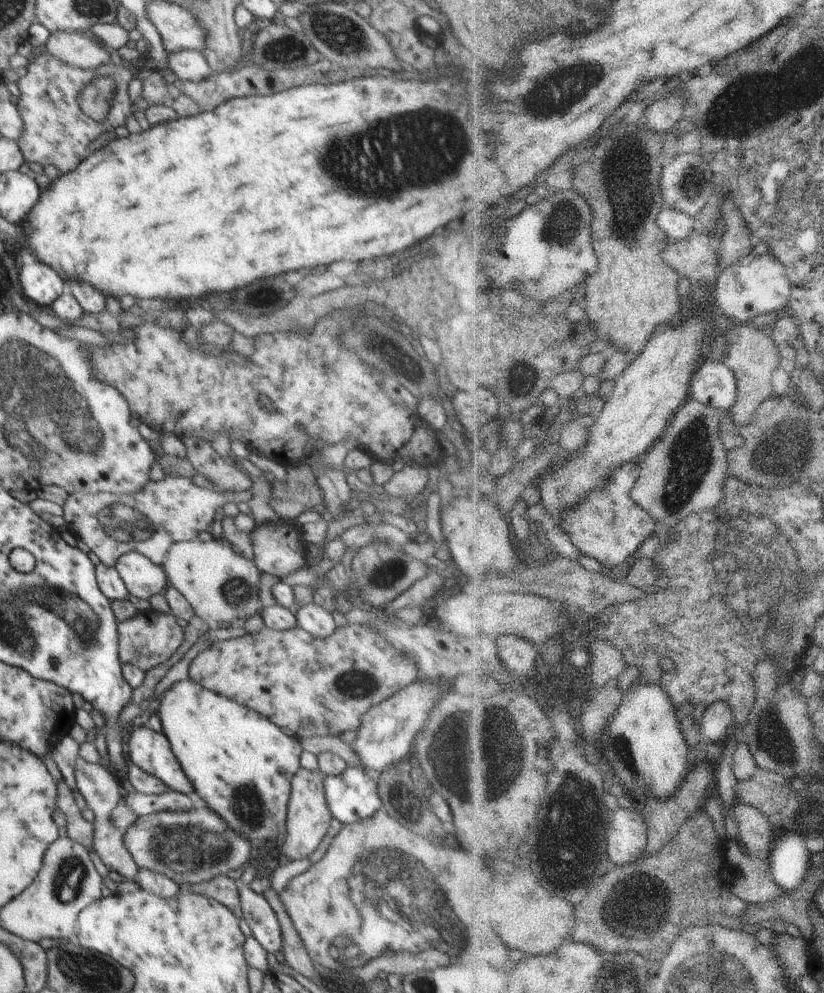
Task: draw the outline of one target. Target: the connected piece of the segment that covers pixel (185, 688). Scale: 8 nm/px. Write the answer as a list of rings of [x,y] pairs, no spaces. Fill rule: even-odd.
[[[190,677],[176,682],[165,692],[157,711],[162,732],[202,802],[214,810],[228,824],[228,828],[238,832],[242,838],[248,838],[255,848],[267,843],[274,843],[277,847],[285,832],[291,780],[301,767],[299,758],[303,748],[299,738],[284,734],[279,726],[257,710],[250,710],[234,700],[206,690]]]

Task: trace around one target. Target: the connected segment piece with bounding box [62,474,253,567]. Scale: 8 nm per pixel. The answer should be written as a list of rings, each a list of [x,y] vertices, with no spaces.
[[[168,474],[162,480],[148,480],[146,486],[130,495],[115,495],[114,493],[69,493],[63,510],[64,520],[67,527],[74,533],[77,540],[82,540],[90,552],[98,556],[104,566],[115,567],[118,558],[128,552],[138,552],[146,556],[150,562],[163,566],[168,549],[177,542],[191,541],[199,538],[200,532],[208,529],[208,526],[216,521],[219,513],[216,511],[222,508],[227,502],[248,502],[253,498],[251,489],[242,491],[226,491],[223,493],[201,488],[195,485],[188,477]]]

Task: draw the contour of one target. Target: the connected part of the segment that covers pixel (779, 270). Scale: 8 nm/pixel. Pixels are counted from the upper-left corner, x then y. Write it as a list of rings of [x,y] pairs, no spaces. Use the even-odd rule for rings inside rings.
[[[772,250],[762,256],[732,265],[722,271],[717,284],[716,298],[719,306],[728,317],[741,324],[752,324],[752,320],[760,314],[776,311],[783,315],[792,296],[792,282],[788,278],[787,270]]]

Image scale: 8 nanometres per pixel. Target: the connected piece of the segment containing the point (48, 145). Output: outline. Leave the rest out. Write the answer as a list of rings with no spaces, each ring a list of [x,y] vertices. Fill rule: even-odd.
[[[41,50],[40,56],[34,58],[32,64],[27,65],[21,72],[16,84],[20,90],[16,108],[24,122],[24,130],[16,142],[24,155],[25,162],[38,162],[43,167],[50,164],[50,166],[56,166],[61,174],[72,172],[86,156],[89,156],[90,142],[94,142],[104,132],[114,131],[118,126],[125,126],[126,118],[132,114],[128,91],[132,77],[133,74],[130,70],[126,70],[124,65],[114,66],[109,62],[101,69],[82,70]],[[102,74],[114,79],[116,91],[106,118],[103,122],[97,122],[81,110],[77,98],[87,83]]]

